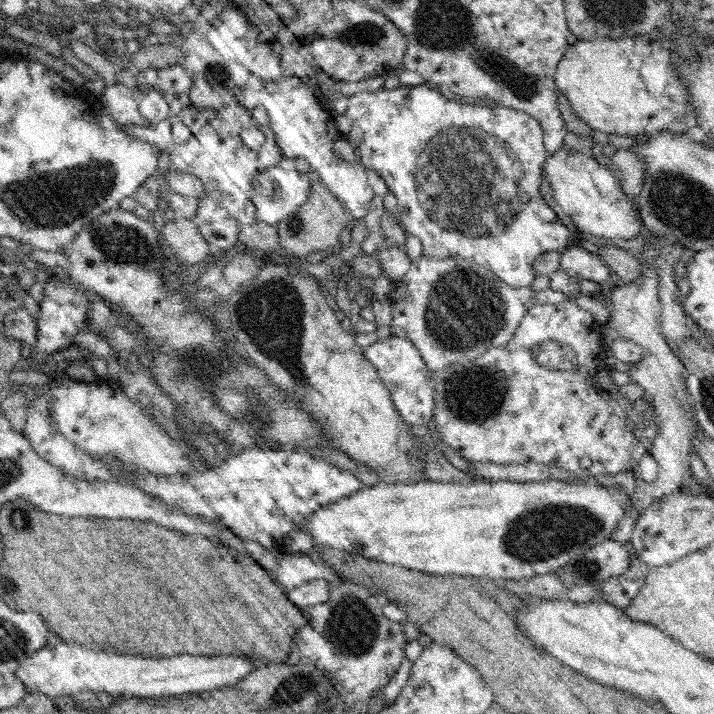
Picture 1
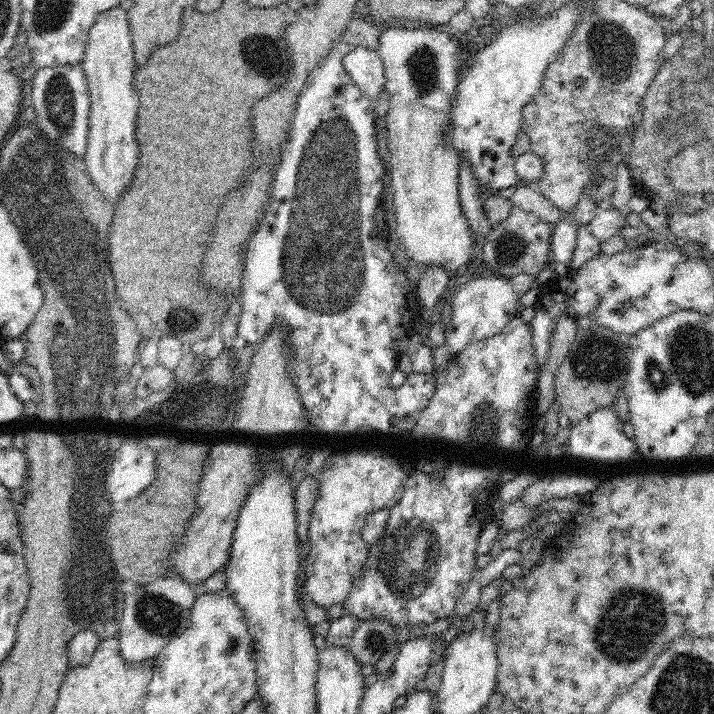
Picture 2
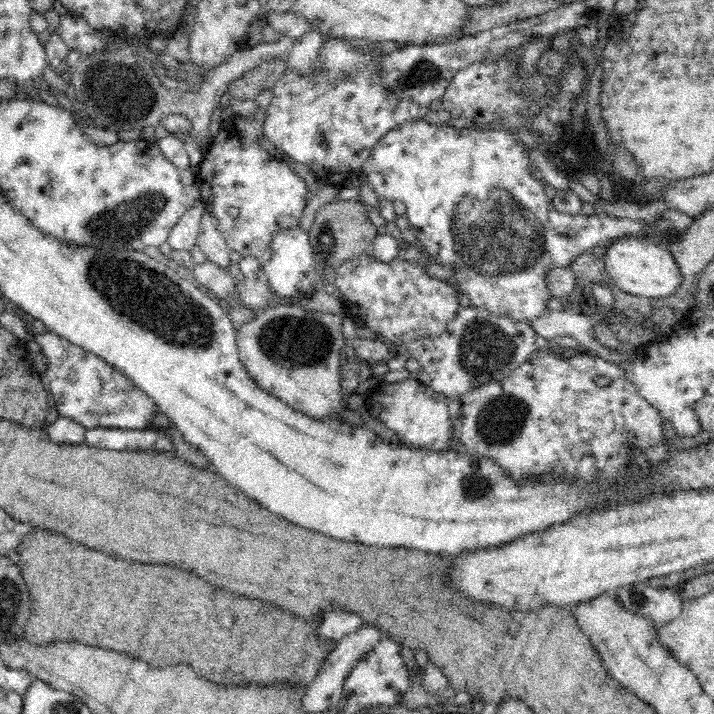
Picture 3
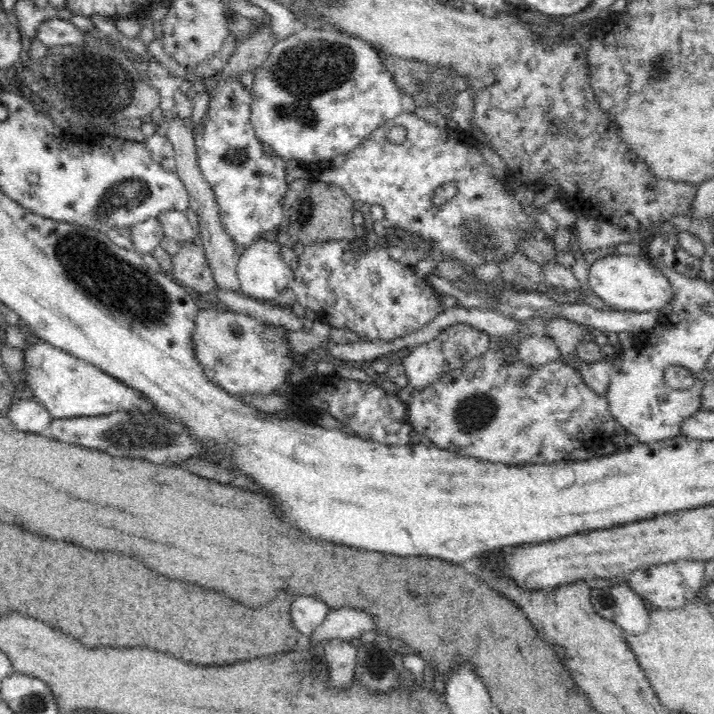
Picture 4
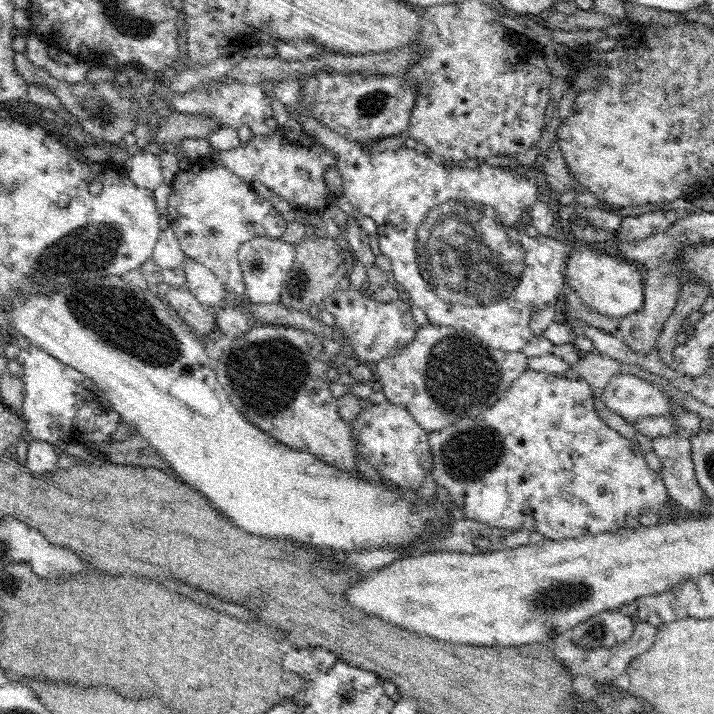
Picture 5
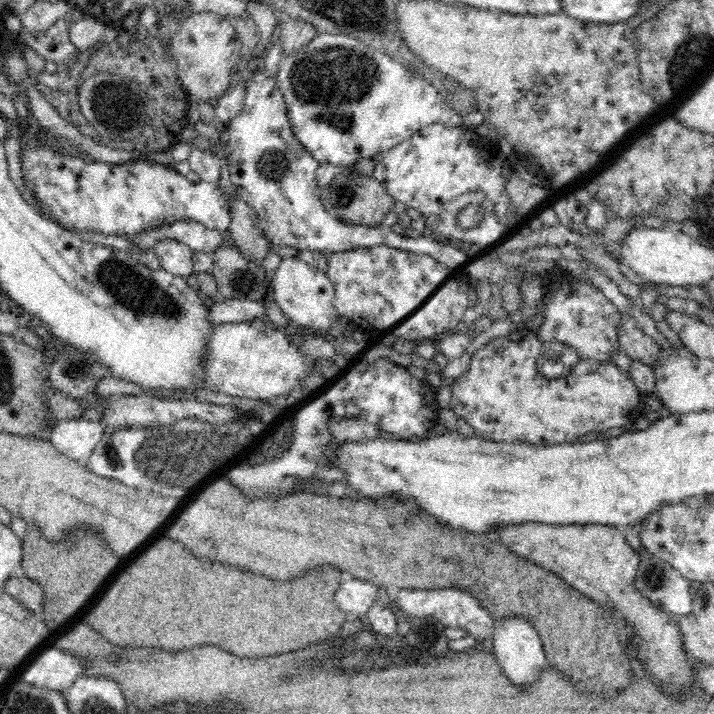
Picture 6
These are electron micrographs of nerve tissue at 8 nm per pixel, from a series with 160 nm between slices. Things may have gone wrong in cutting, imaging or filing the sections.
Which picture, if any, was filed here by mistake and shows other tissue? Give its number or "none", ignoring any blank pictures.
none

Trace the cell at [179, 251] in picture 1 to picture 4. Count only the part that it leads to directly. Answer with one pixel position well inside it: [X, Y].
[191, 267]

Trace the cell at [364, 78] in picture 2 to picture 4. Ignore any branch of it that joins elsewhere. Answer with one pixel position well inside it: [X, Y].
[27, 415]

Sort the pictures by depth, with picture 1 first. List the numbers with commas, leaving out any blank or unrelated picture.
1, 5, 3, 4, 6, 2

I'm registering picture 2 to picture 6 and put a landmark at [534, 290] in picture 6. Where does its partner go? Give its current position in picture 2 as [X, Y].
[450, 500]

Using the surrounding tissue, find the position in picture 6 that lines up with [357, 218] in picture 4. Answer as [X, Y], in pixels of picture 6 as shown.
[390, 227]

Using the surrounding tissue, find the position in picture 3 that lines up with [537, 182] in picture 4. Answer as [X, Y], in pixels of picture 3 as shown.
[565, 176]

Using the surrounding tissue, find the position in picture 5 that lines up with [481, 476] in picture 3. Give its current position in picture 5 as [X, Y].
[457, 498]

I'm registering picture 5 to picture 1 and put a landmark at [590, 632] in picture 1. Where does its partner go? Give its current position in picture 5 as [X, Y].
[587, 700]

